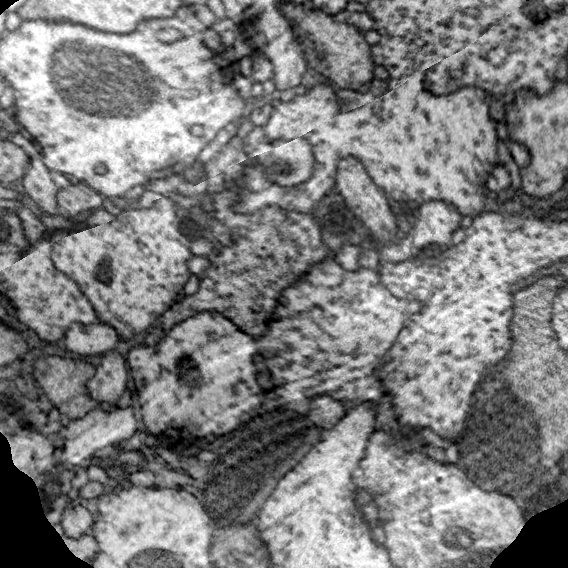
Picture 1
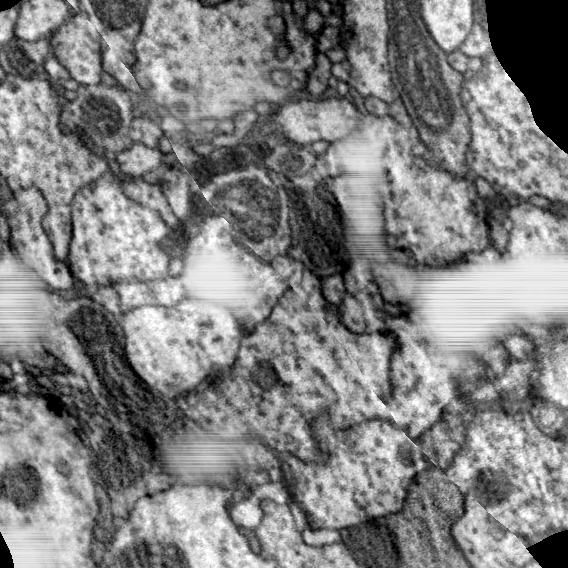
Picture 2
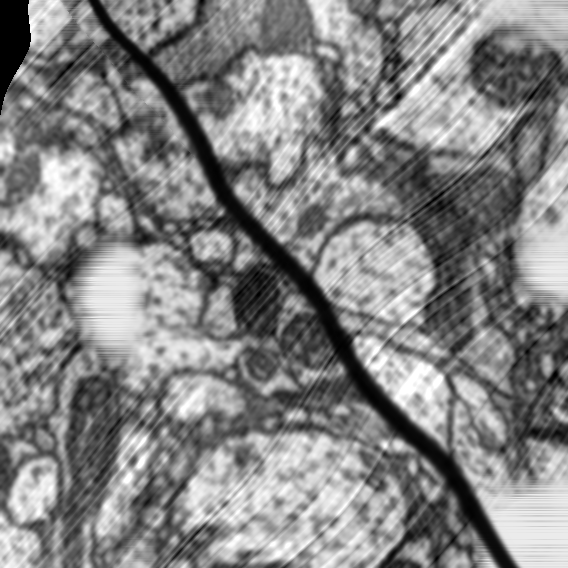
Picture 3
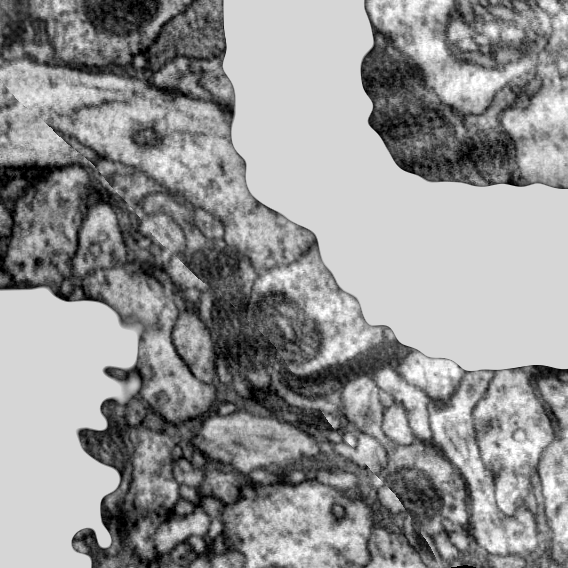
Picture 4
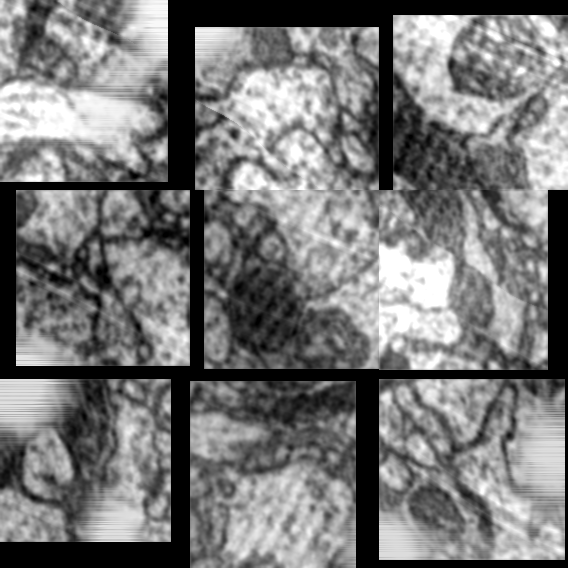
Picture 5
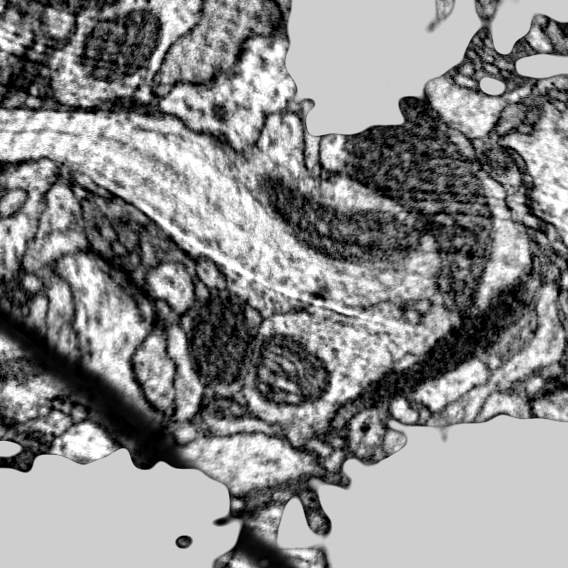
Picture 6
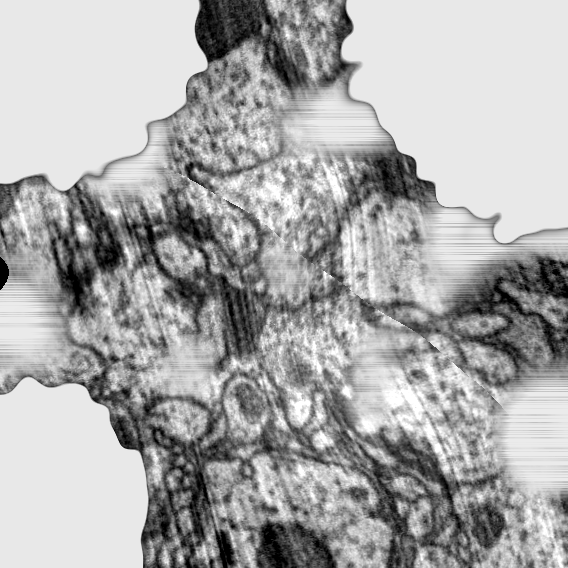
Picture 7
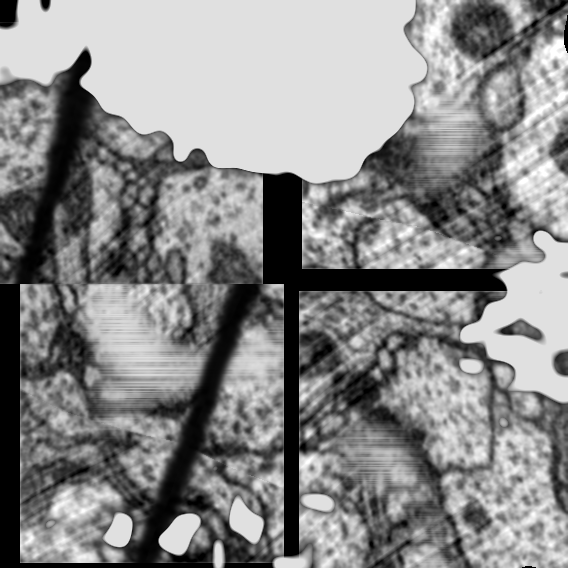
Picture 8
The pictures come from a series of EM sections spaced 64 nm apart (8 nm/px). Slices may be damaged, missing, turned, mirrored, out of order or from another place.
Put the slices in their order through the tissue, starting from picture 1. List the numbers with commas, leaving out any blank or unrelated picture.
1, 7, 8, 3, 2, 5, 4, 6

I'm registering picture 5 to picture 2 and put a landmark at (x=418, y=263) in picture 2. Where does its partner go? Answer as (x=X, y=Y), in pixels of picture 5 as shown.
(x=182, y=246)

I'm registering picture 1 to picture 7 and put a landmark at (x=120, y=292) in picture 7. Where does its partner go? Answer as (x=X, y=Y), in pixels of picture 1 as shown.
(x=454, y=162)

